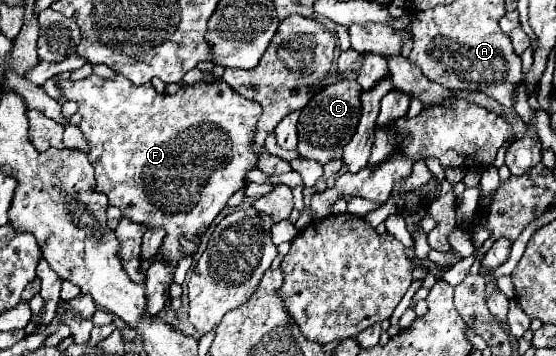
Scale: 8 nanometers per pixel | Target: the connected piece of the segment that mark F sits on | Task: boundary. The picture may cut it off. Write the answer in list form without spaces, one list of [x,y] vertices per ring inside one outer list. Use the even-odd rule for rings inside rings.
[[[91,75],[91,77],[87,77],[87,79],[75,81],[75,83],[73,83],[73,81],[59,81],[59,79],[55,77],[55,81],[59,83],[59,87],[61,87],[61,91],[63,91],[63,97],[67,97],[67,99],[79,103],[79,113],[81,113],[81,117],[83,117],[81,123],[79,123],[79,129],[81,129],[83,137],[87,139],[87,143],[89,143],[89,161],[91,161],[91,165],[95,167],[97,191],[105,193],[105,195],[109,197],[109,205],[119,207],[119,209],[123,211],[123,217],[125,217],[125,219],[131,219],[133,223],[143,223],[143,225],[149,227],[149,229],[161,227],[161,229],[167,231],[167,235],[165,235],[165,239],[163,239],[163,245],[161,245],[161,251],[159,251],[159,255],[165,257],[165,263],[153,263],[153,265],[149,267],[149,271],[147,271],[147,283],[145,283],[145,285],[147,285],[147,287],[145,287],[145,289],[147,289],[147,291],[145,291],[145,299],[147,299],[145,313],[147,313],[147,315],[157,315],[157,313],[163,309],[163,305],[165,305],[165,291],[167,291],[167,287],[169,287],[171,281],[173,281],[173,279],[171,279],[171,273],[175,271],[177,261],[183,257],[181,245],[179,245],[179,237],[181,237],[181,235],[193,237],[193,235],[197,235],[197,233],[203,233],[203,231],[213,223],[213,219],[219,215],[219,211],[225,207],[227,199],[229,199],[235,191],[239,191],[239,189],[245,185],[245,173],[251,171],[251,169],[257,165],[257,157],[253,155],[251,143],[253,143],[253,137],[255,137],[255,125],[257,125],[259,115],[261,115],[263,109],[259,107],[259,103],[253,103],[253,101],[249,101],[249,99],[243,99],[239,93],[231,91],[231,87],[227,87],[227,83],[223,83],[223,81],[213,83],[213,85],[199,81],[199,83],[187,85],[185,89],[177,91],[174,95],[157,93],[151,83],[141,85],[141,87],[135,87],[135,85],[133,85],[127,77],[123,77],[123,75],[115,75],[113,79],[105,79],[105,77]]]

